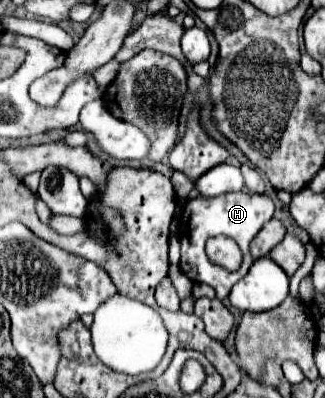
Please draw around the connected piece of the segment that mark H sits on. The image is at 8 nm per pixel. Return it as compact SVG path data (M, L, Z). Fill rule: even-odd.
M243 191L237 193L227 193L227 195L219 195L219 197L195 197L191 199L181 213L181 223L185 227L185 233L179 233L179 243L181 243L181 271L197 283L205 283L211 285L217 293L219 299L225 299L229 295L229 289L245 277L245 273L249 271L253 257L249 253L249 243L251 239L261 231L261 227L273 217L275 205L267 195L249 195ZM217 235L225 235L235 239L235 243L239 245L239 249L243 251L243 265L229 273L223 267L215 267L205 253L205 243L209 237L217 237Z

